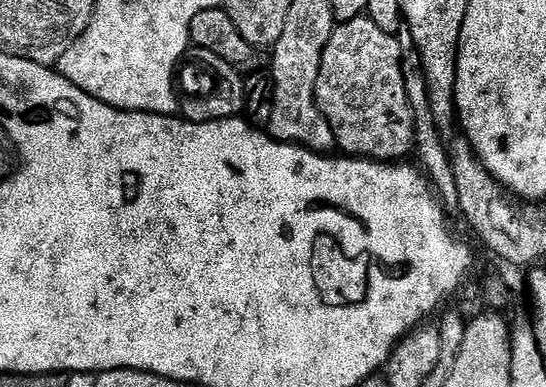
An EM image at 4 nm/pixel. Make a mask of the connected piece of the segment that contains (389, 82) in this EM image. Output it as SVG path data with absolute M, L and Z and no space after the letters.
M368 17L352 19L334 26L331 37L321 54L319 81L315 85L315 97L331 133L335 133L337 147L346 156L378 161L405 161L414 154L416 127L415 113L407 99L407 85L401 64L401 40L388 35Z

